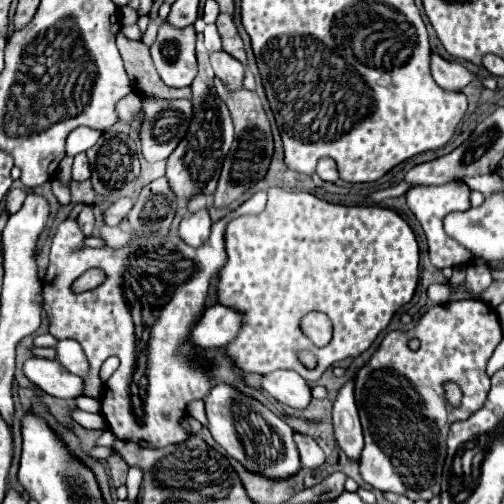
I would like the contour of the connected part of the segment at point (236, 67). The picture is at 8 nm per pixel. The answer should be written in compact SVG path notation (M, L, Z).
M224 50L220 52L212 52L210 54L210 64L214 74L230 88L230 90L238 90L242 88L242 80L244 80L244 66L230 58Z

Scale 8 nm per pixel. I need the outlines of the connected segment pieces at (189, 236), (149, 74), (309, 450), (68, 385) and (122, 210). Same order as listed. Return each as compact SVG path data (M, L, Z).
M206 208L194 212L194 214L186 214L182 218L182 224L180 224L180 230L178 234L182 236L182 240L190 246L202 246L208 236L210 236L210 226L212 226L212 220L210 220L210 214Z
M118 32L116 42L122 60L126 64L132 88L142 90L146 96L156 96L156 98L190 98L192 94L190 88L170 88L160 80L150 58L150 48L146 44L132 42L124 38L122 32Z
M296 434L294 436L296 440L296 446L298 446L298 452L300 452L300 460L302 460L302 466L308 466L310 470L316 470L324 464L326 456L322 452L322 448L310 438L310 436L304 436L304 434Z
M36 356L28 358L24 362L24 374L30 382L34 382L50 396L66 400L82 396L82 378L74 376L72 372L66 372L66 368L58 364L58 360L46 360Z
M120 198L118 202L110 204L106 210L104 210L104 222L108 226L118 226L130 212L132 208L132 200L130 198Z

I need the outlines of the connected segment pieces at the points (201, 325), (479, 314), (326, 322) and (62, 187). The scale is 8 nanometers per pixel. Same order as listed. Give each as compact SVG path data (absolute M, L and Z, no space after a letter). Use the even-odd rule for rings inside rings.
M222 304L208 308L190 334L190 342L198 348L222 348L236 338L242 328L242 316Z
M460 300L436 306L426 312L412 332L388 332L370 362L358 370L354 380L356 406L364 430L364 450L360 454L360 474L366 484L382 492L396 492L410 500L430 500L440 494L442 464L446 458L446 434L452 422L470 418L482 408L490 390L486 362L502 340L502 328L496 312L482 300ZM418 338L420 350L412 352L408 340ZM454 382L462 390L462 402L452 406L444 396L444 384Z
M322 312L306 314L304 320L302 320L302 330L316 346L326 346L332 340L330 318L326 314L322 314Z
M52 178L52 192L60 204L70 202L70 188L68 188L68 184L62 184L58 178Z

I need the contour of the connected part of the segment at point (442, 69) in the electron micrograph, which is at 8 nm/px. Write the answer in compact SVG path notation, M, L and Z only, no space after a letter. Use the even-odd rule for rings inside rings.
M432 52L430 70L432 70L434 82L438 86L442 86L444 90L452 90L452 92L460 92L466 84L470 84L472 80L478 78L478 74L466 70L460 62L446 60L446 58L442 58L436 52Z

